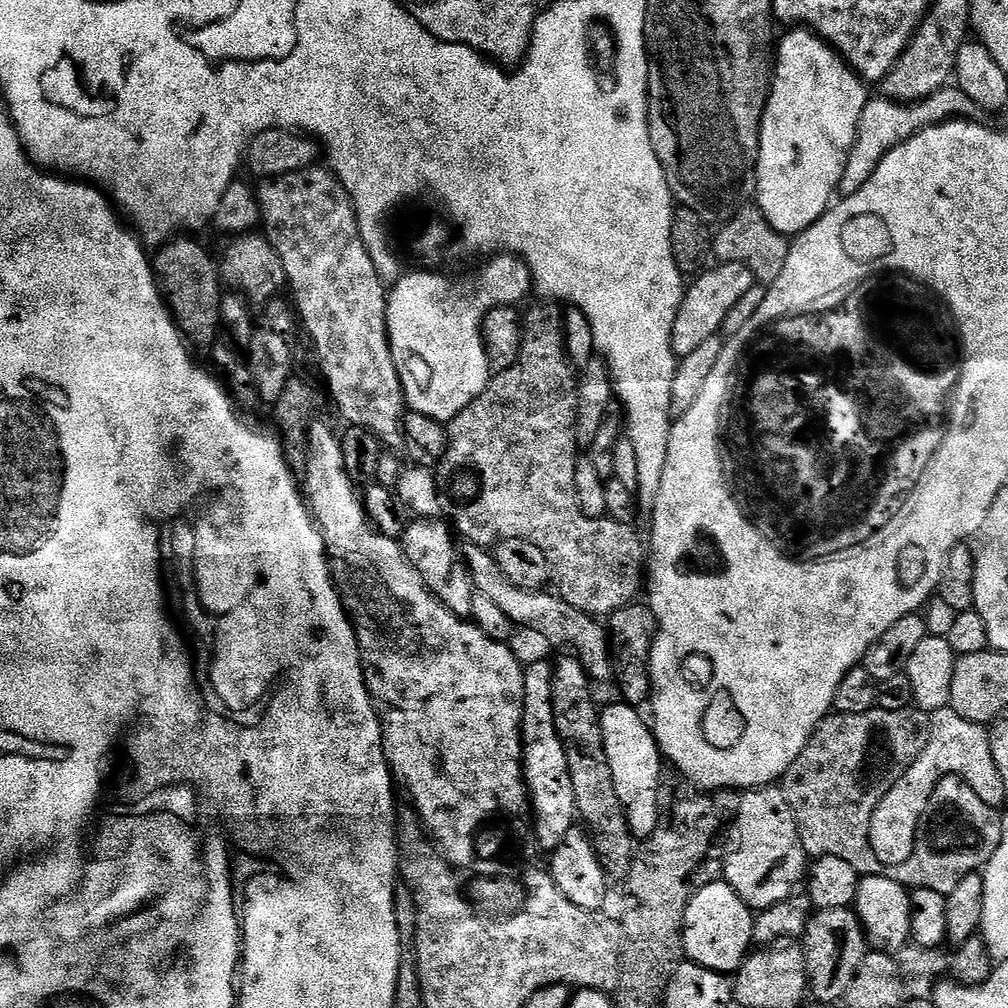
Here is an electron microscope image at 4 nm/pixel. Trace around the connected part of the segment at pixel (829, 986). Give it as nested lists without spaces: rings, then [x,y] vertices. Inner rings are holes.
[[[852,908],[842,910],[817,911],[809,919],[808,930],[802,940],[806,966],[808,967],[808,986],[811,999],[824,1004],[836,1004],[847,997],[850,986],[868,956],[870,945],[864,936],[864,927]]]

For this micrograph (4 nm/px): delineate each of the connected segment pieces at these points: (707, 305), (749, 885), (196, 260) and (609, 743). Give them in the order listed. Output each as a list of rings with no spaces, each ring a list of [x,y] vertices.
[[[738,262],[717,263],[716,268],[708,266],[695,277],[696,281],[687,285],[678,314],[674,318],[672,345],[677,357],[691,354],[706,338],[717,335],[726,322],[726,314],[742,299],[742,294],[757,284],[756,275]]]
[[[765,786],[745,791],[740,797],[735,828],[732,853],[730,848],[723,857],[723,879],[753,910],[788,900],[799,889],[796,887],[805,883],[810,857],[800,841],[798,822],[783,787]]]
[[[173,237],[157,249],[158,254],[152,260],[153,271],[177,328],[193,345],[196,343],[198,347],[207,349],[216,343],[222,328],[222,272],[217,259],[215,262],[213,256],[200,243],[182,237]]]
[[[619,702],[606,707],[600,713],[600,725],[604,735],[606,754],[618,798],[622,798],[624,812],[628,815],[628,825],[633,836],[647,838],[661,827],[660,820],[660,764],[662,753],[656,743],[655,731],[640,717],[641,709],[627,702]]]

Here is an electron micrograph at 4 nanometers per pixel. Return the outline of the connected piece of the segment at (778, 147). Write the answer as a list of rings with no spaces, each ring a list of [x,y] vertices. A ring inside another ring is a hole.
[[[803,26],[785,32],[778,40],[772,91],[760,127],[754,200],[774,230],[795,238],[833,203],[870,92],[828,41]]]

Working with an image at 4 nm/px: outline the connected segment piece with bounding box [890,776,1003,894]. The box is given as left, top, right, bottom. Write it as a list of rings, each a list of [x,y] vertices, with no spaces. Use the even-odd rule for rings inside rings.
[[[960,776],[941,779],[936,787],[934,808],[936,816],[934,812],[927,817],[927,828],[915,856],[910,858],[910,862],[891,869],[890,875],[909,889],[929,888],[947,894],[970,872],[980,872],[990,862],[1002,842],[1003,822],[1001,813],[986,806],[986,802],[982,802],[982,798],[978,798]]]

